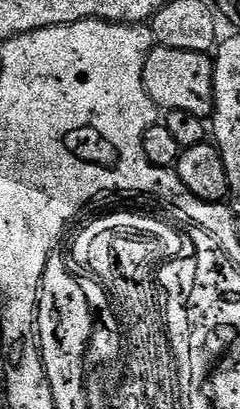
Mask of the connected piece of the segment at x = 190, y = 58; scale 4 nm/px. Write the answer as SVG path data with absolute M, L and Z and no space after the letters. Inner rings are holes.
M157 45L145 54L143 87L147 95L161 111L187 111L202 119L213 116L215 107L215 79L213 78L214 58L209 53L175 51L171 47Z

